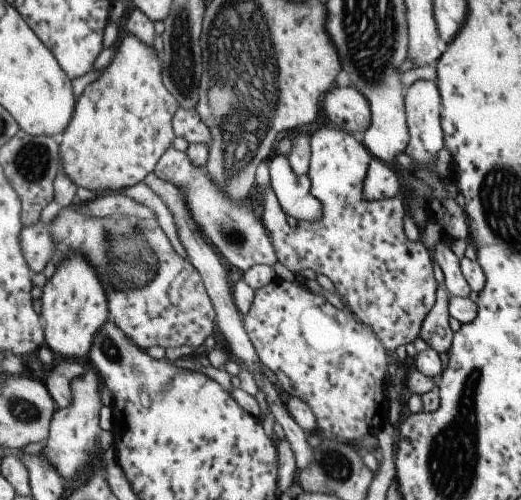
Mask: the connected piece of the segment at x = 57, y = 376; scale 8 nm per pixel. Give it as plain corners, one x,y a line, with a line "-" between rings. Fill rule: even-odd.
54,358
43,385
58,408
70,405
70,383
82,373
82,365
74,359

